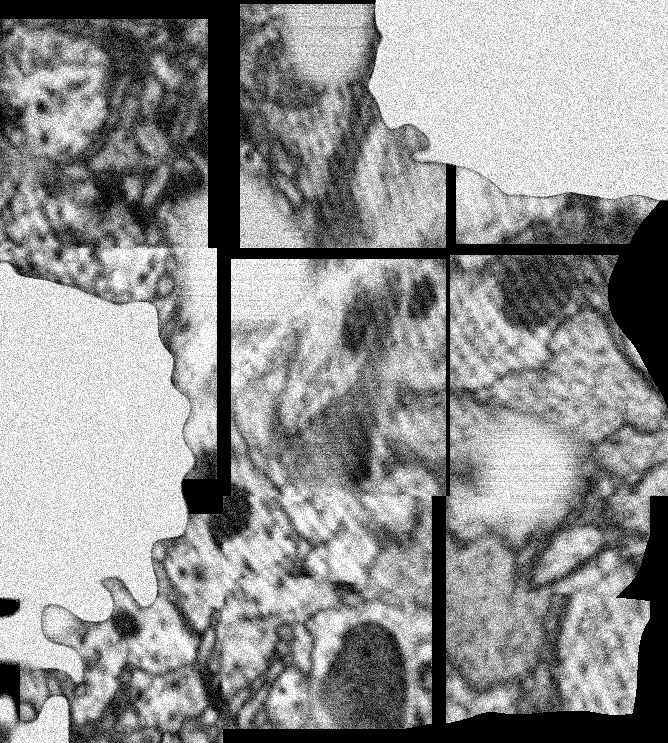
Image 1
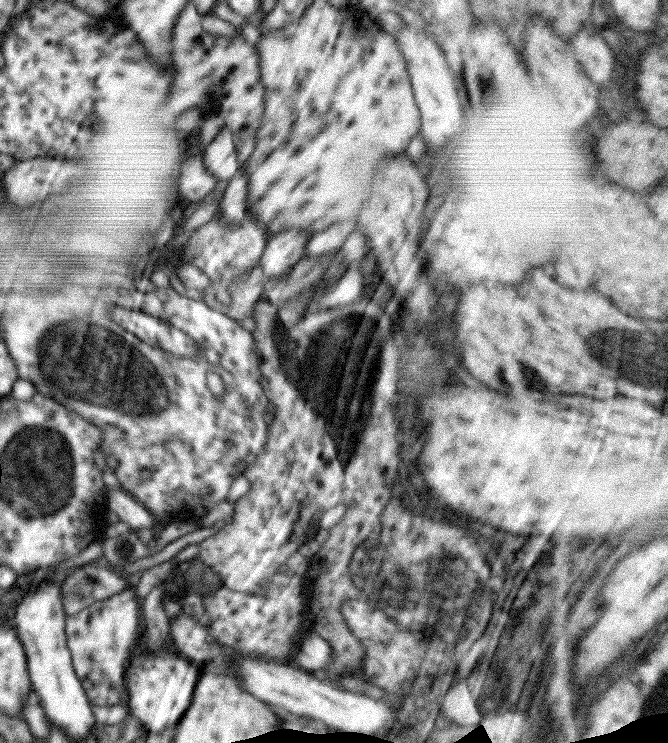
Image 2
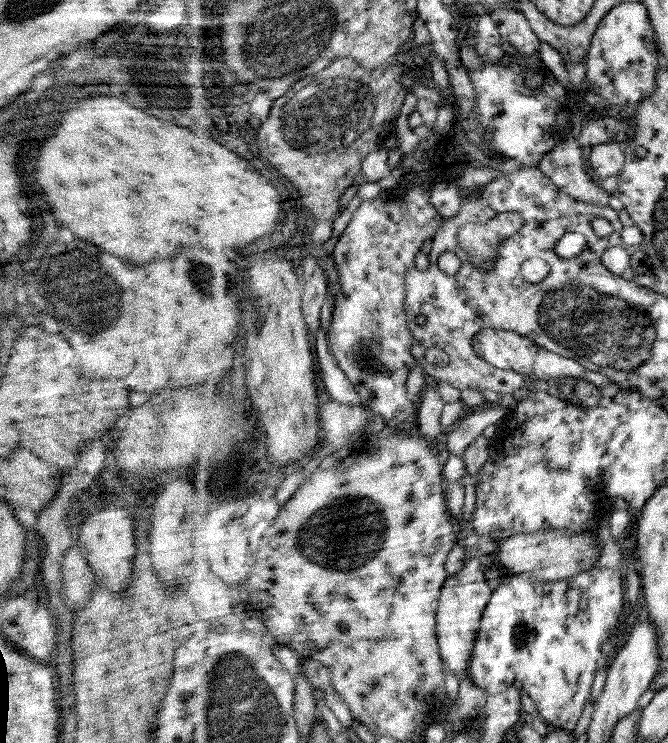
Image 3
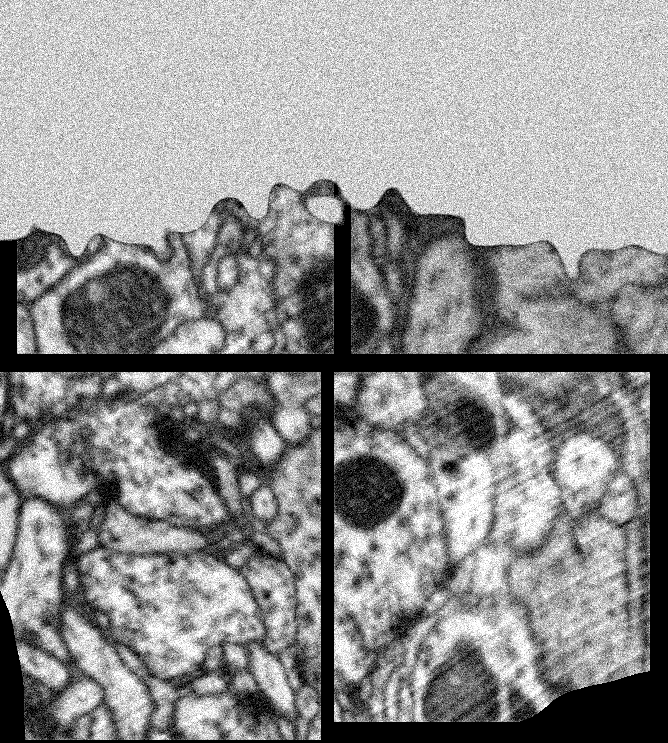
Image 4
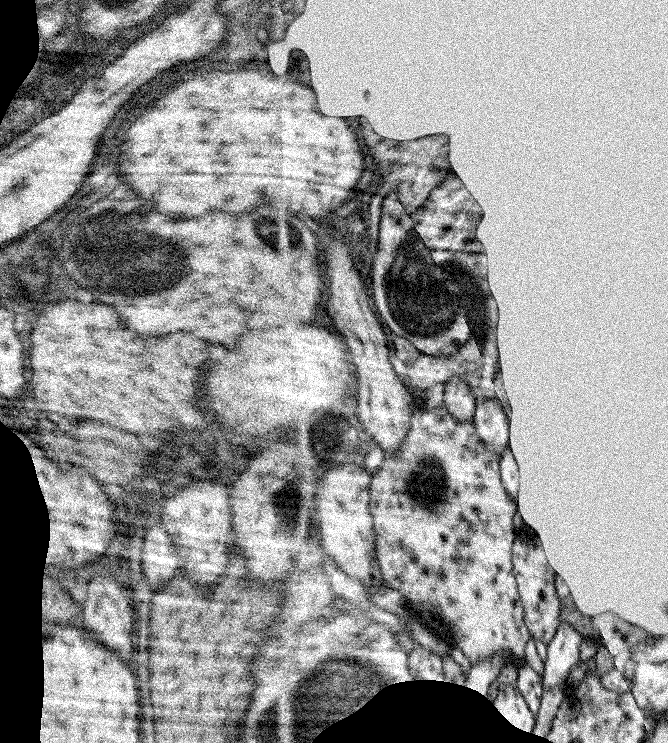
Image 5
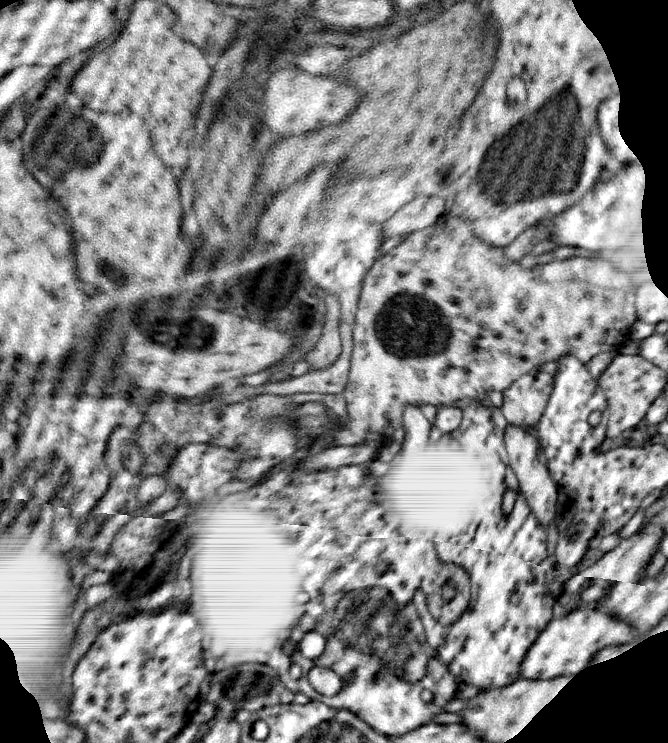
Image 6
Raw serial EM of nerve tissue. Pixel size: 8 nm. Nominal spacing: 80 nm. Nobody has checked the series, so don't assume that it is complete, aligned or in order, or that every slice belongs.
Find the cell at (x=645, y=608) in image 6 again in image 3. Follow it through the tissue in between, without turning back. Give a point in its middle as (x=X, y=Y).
(x=630, y=674)

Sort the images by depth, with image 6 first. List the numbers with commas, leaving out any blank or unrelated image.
6, 1, 3, 4, 5, 2

